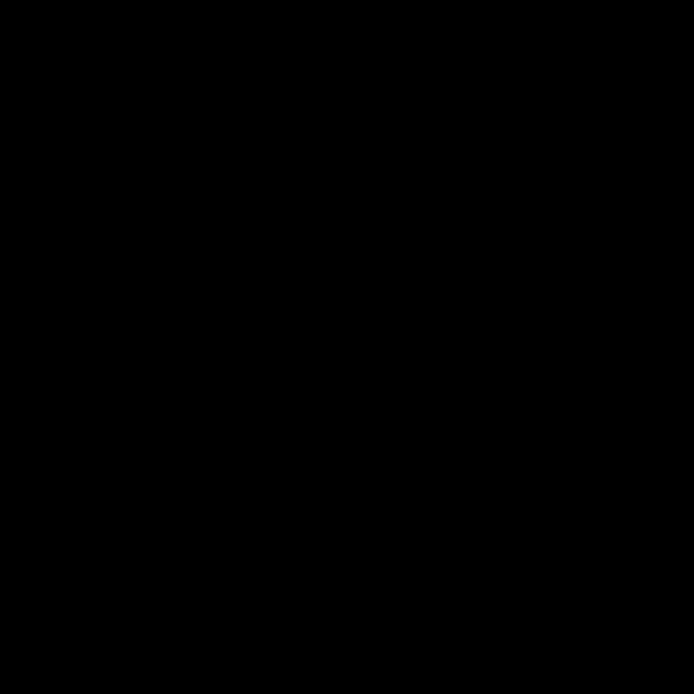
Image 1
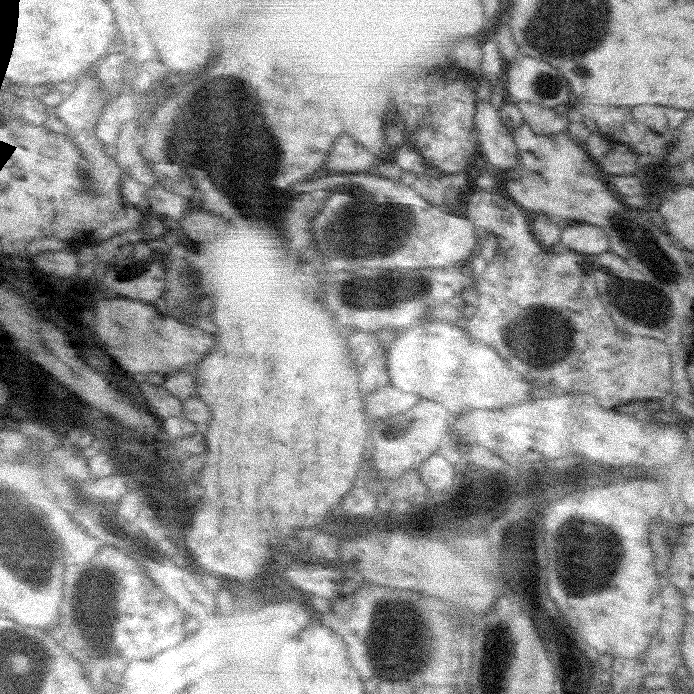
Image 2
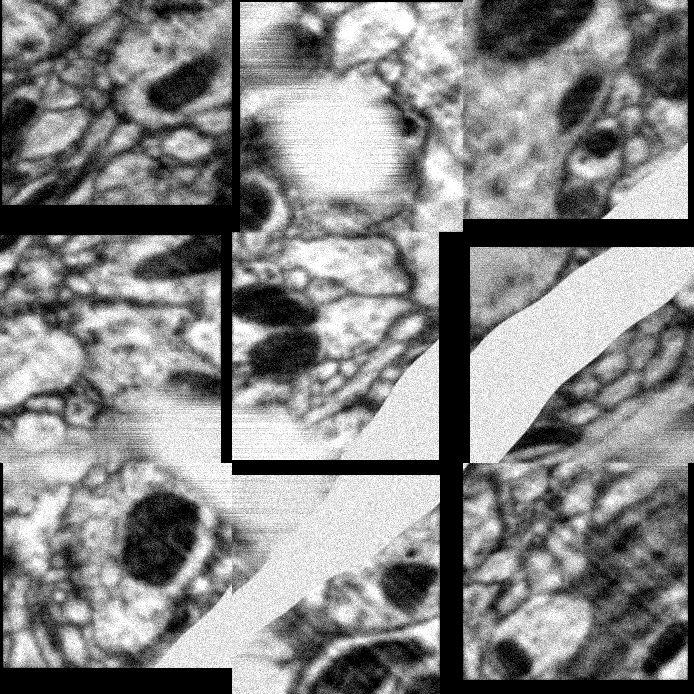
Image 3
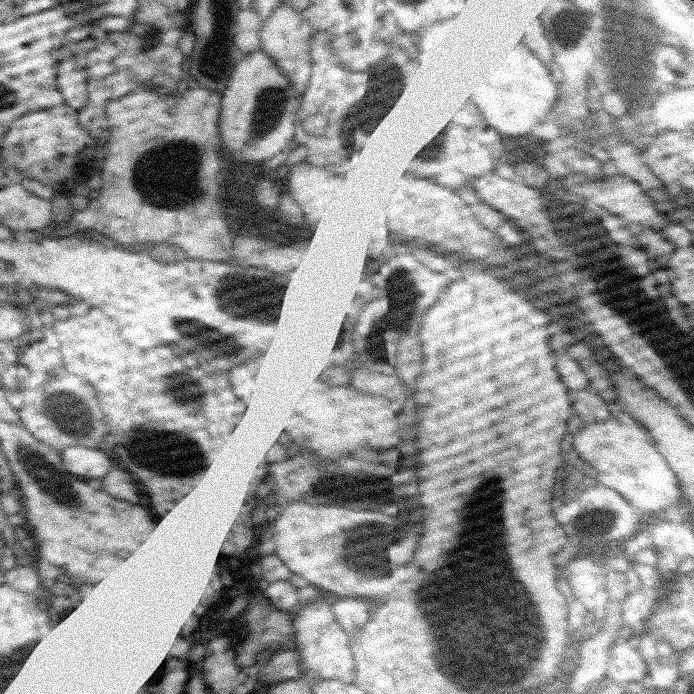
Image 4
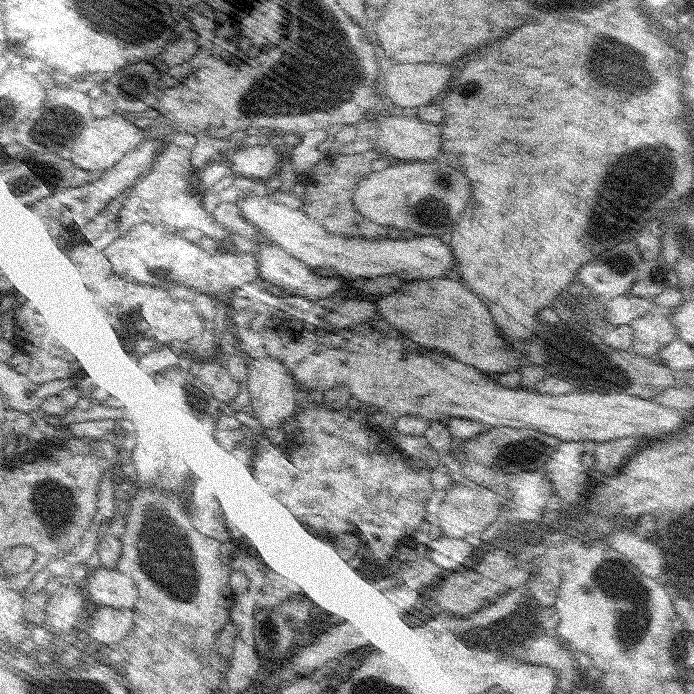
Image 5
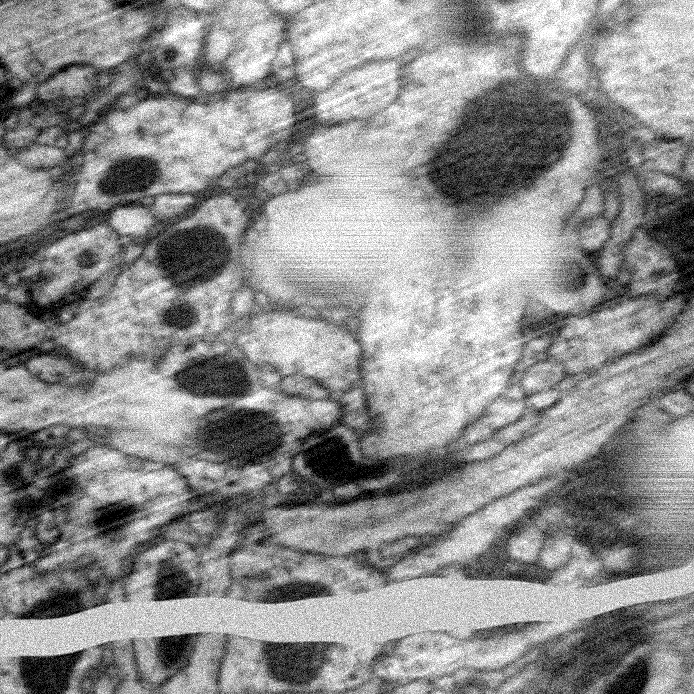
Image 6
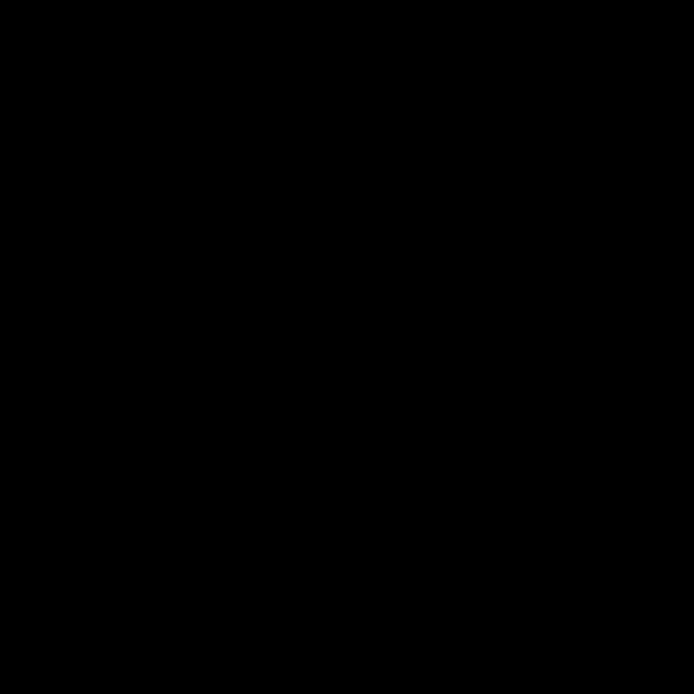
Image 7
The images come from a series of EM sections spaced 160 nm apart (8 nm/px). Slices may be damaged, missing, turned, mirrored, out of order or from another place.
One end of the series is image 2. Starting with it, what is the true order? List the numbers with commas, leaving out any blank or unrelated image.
2, 4, 6, 3, 5

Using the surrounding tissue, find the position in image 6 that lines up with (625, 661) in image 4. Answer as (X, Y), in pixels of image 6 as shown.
(648, 162)

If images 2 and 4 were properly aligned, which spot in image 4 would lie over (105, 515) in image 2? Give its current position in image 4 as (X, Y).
(684, 272)

